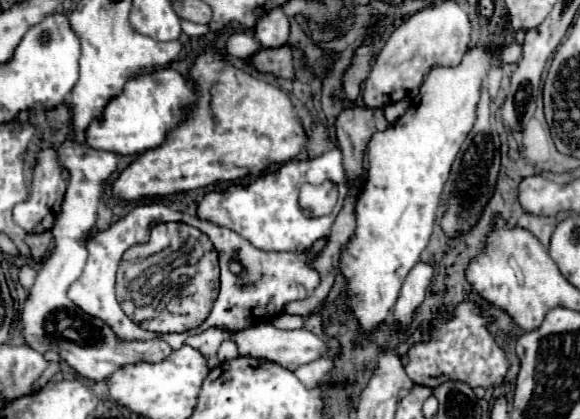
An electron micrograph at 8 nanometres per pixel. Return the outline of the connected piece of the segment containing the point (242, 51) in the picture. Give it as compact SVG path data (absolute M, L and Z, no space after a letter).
M233 33L227 39L227 53L231 57L239 57L239 59L247 59L255 53L257 49L257 41L255 37L247 35L247 33Z

